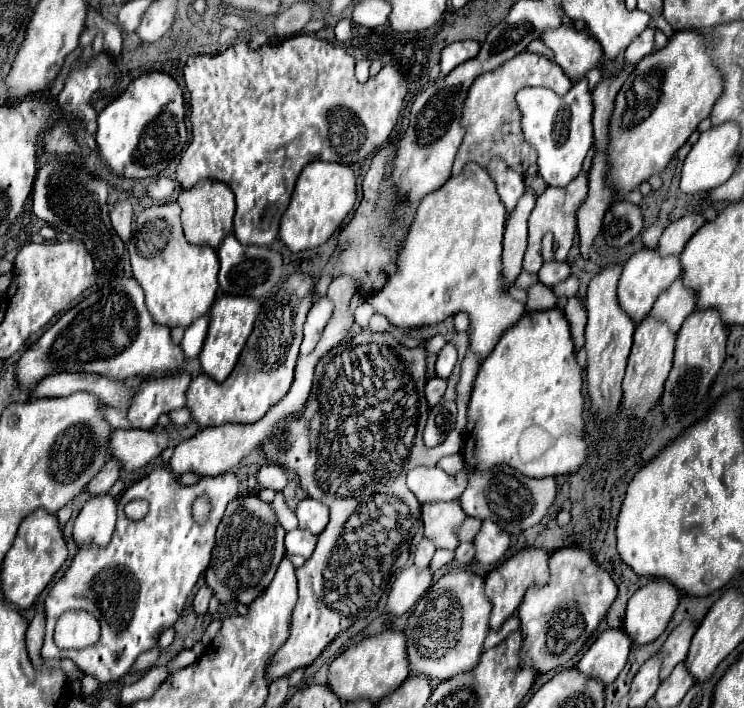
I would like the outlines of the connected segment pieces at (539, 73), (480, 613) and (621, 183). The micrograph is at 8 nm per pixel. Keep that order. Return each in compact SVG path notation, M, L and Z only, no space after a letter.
M527 50L517 54L513 60L501 64L497 70L481 74L469 88L469 94L465 100L465 112L463 112L461 122L467 134L455 156L453 174L459 174L467 162L477 162L479 166L487 166L491 156L505 160L507 166L515 168L523 176L537 174L537 152L517 128L515 94L527 86L543 86L543 88L553 90L557 96L565 96L573 84L555 62L551 62L545 56L531 54Z
M453 568L439 576L431 588L419 598L407 620L407 652L409 668L439 684L455 674L469 672L477 666L483 652L483 640L489 632L491 604L483 594L483 578L469 570Z
M693 28L675 32L665 48L647 54L621 86L609 124L609 182L615 192L631 192L651 174L659 174L661 170L665 170L673 154L687 142L691 132L697 130L699 122L709 116L723 90L721 72L717 72L717 66L713 66L713 58L709 58L709 40L709 34Z

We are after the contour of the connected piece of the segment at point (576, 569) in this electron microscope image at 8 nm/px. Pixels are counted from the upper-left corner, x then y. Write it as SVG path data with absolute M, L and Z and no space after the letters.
M567 546L567 548L555 550L549 558L549 572L551 572L551 580L545 586L531 586L519 606L519 620L521 620L521 634L523 634L521 664L533 666L537 672L551 672L561 668L565 662L569 662L591 638L591 634L597 630L599 622L603 620L611 602L617 596L617 586L613 578L599 564L595 564L589 552L581 548Z

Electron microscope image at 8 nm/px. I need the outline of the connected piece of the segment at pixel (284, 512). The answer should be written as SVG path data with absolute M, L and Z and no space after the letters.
M277 492L277 494L275 494L275 500L271 502L271 506L273 506L273 510L275 510L275 514L277 514L277 518L279 518L281 526L285 528L285 532L291 532L291 530L295 530L295 528L297 528L295 512L293 512L291 508L287 508L287 504L285 504L285 500L283 500L283 494L281 494L281 492Z

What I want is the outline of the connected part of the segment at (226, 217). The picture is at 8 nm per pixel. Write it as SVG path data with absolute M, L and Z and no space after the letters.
M201 182L199 186L185 190L179 194L177 204L181 206L181 224L185 232L185 240L191 244L209 246L213 250L219 248L223 238L233 230L233 216L235 216L235 196L229 186L221 182Z

